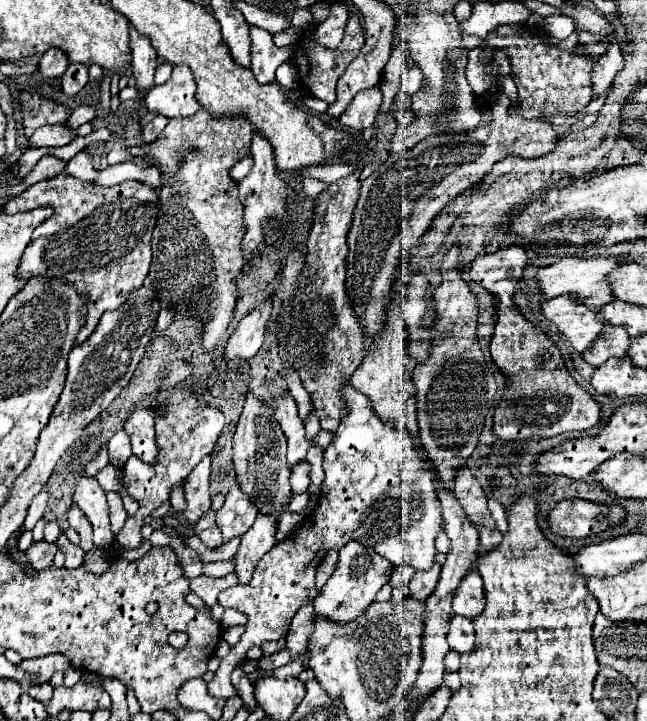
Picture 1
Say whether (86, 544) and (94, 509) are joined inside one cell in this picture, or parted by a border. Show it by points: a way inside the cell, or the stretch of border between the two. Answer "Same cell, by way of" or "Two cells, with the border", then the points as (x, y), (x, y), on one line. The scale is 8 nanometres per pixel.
Two cells, with the border (73, 501), (91, 521), (94, 547)

